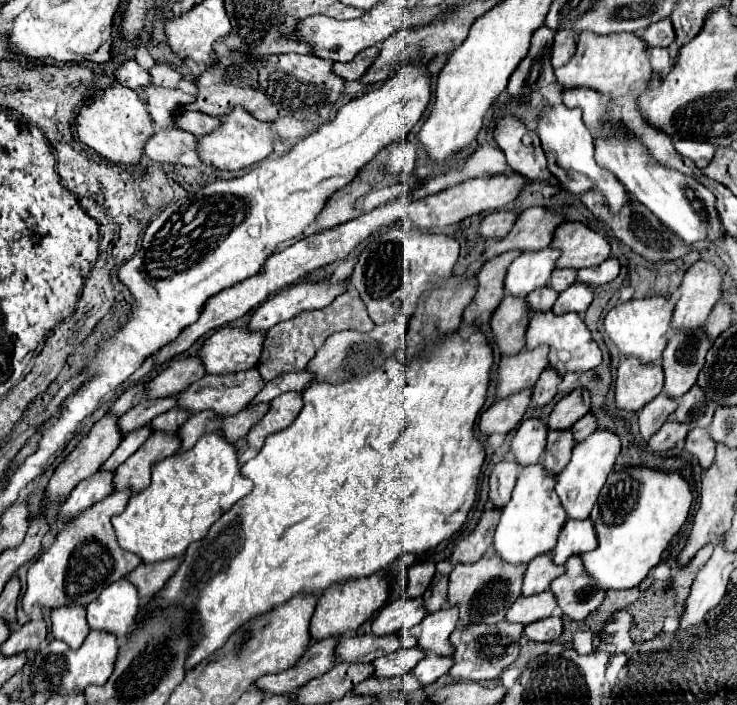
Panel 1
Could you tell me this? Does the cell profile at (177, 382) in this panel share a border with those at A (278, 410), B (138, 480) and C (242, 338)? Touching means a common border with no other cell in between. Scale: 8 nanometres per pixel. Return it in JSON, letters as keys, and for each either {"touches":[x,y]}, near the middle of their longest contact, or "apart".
{"A":"apart","B":"apart","C":{"touches":[201,363]}}

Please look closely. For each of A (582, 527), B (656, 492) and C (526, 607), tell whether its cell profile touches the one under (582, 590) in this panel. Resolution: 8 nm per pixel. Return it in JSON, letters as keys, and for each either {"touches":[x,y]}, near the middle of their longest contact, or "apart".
{"A":{"touches":[570,557]},"B":{"touches":[589,575]},"C":{"touches":[554,598]}}

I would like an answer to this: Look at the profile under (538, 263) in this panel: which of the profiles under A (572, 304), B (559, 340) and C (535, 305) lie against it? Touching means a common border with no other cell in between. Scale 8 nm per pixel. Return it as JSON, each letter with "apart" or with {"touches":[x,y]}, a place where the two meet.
{"A":"apart","B":"apart","C":{"touches":[535,290]}}

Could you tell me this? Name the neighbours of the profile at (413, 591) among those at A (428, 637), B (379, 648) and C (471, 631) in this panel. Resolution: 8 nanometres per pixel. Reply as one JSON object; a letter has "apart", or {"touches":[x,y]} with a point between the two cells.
{"A":"apart","B":"apart","C":"apart"}

